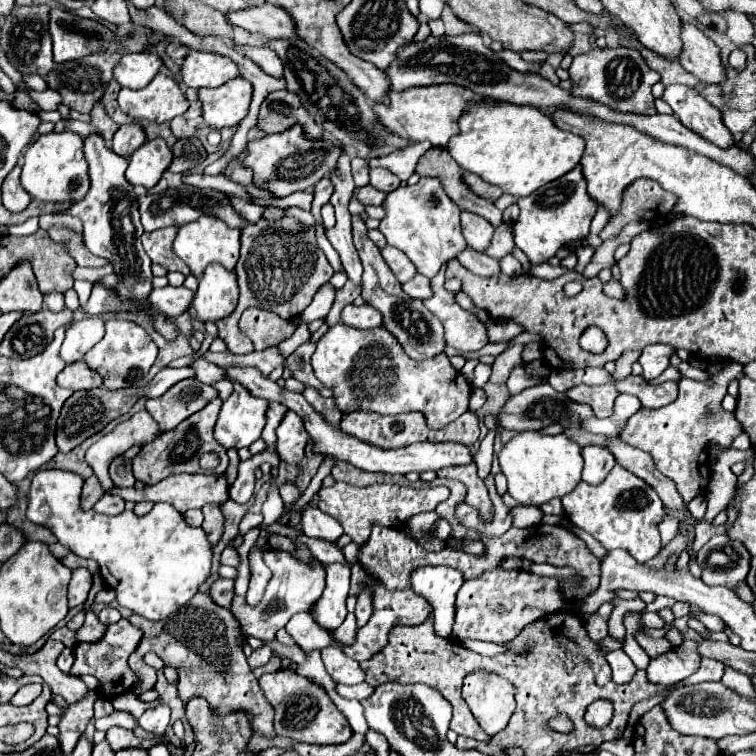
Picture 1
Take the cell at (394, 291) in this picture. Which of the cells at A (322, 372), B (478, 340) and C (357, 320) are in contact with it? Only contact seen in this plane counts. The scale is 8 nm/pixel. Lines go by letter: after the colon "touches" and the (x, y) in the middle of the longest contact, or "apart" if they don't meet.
A: touches (404, 348)
B: touches (438, 319)
C: touches (377, 310)

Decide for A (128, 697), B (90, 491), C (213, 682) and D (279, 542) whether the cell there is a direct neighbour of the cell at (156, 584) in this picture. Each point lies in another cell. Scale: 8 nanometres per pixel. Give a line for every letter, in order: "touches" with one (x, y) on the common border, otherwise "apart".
A: apart
B: touches (79, 499)
C: touches (169, 615)
D: apart

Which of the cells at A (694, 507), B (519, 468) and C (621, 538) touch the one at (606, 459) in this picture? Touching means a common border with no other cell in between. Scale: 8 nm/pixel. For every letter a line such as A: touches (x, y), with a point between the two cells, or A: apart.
A: apart
B: touches (583, 464)
C: touches (601, 481)

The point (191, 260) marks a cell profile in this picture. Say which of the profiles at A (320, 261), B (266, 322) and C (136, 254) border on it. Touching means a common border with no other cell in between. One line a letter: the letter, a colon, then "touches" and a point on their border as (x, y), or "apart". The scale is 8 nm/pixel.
A: touches (239, 249)
B: apart
C: apart

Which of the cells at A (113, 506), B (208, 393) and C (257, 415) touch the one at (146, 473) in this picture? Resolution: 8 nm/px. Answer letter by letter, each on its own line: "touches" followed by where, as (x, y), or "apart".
A: apart
B: touches (192, 414)
C: touches (214, 428)

